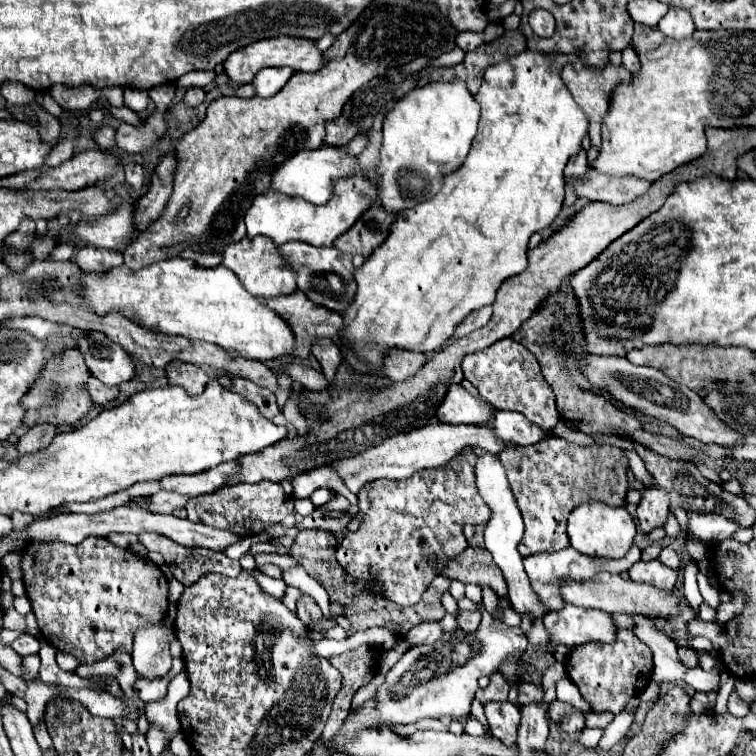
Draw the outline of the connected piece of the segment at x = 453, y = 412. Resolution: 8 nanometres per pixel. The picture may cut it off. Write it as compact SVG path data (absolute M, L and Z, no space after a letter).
M452 385L448 397L438 409L438 419L450 425L482 425L494 417L496 409L492 405L482 405L478 397L470 395L462 385Z

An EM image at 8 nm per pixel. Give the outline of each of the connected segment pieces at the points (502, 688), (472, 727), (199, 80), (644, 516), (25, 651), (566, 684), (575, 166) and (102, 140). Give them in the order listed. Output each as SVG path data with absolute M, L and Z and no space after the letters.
M500 673L492 675L490 677L490 685L486 689L478 689L476 697L482 701L482 703L488 703L488 701L506 701L508 699L508 681L504 681L504 677Z
M468 715L468 717L466 717L466 721L464 721L464 731L470 733L470 735L484 735L484 733L486 733L484 725L482 725L474 715Z
M191 71L182 75L176 85L178 87L204 87L208 83L212 83L216 77L214 71Z
M658 485L654 489L642 489L642 499L638 503L638 523L644 533L650 533L666 525L670 513L668 493Z
M22 633L22 635L12 643L12 649L14 649L20 657L36 655L36 653L38 653L38 649L40 649L40 641L38 641L34 635Z
M568 677L560 679L558 685L556 685L556 695L560 701L566 701L566 703L572 703L574 707L582 709L582 711L590 711L588 709L588 703L580 697L580 691L576 689L576 685L572 685L572 681L568 681Z
M584 149L578 153L578 157L570 159L566 165L566 177L564 179L572 179L572 177L580 177L588 171L588 163L586 163L586 153Z
M100 127L96 133L94 133L94 139L96 143L102 147L102 149L116 149L116 139L114 139L116 131L112 127Z

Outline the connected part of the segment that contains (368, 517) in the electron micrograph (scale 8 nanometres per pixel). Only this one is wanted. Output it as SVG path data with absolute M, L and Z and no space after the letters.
M464 449L464 457L462 457L460 461L452 461L452 465L422 469L422 471L414 473L410 479L404 479L404 481L388 481L388 479L384 479L384 481L372 481L370 491L368 491L368 495L370 495L370 509L368 509L368 513L364 515L364 519L362 519L362 523L360 523L360 529L358 529L356 533L350 533L350 531L348 531L348 533L344 535L344 541L342 541L340 549L336 551L338 563L340 563L352 577L356 577L356 579L362 579L362 581L366 581L366 583L370 583L370 579L378 581L380 587L374 587L374 591L384 589L384 595L390 597L390 601L394 601L394 603L398 603L398 605L416 605L416 603L420 601L424 589L428 589L428 585L430 585L432 579L436 577L436 573L432 573L432 569L428 569L428 565L424 565L424 555L428 555L428 553L446 553L444 557L452 557L452 553L462 553L462 551L466 549L466 537L462 535L462 527L464 527L466 523L478 525L478 521L488 521L488 519L492 517L490 507L484 503L482 495L480 495L478 489L476 489L476 473L474 473L476 461L478 461L478 455L476 455L472 449Z

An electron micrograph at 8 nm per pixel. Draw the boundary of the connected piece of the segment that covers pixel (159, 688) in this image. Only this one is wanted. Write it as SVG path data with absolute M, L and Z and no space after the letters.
M170 673L166 677L160 677L160 679L136 679L134 691L144 703L158 701L158 699L166 697L166 689L168 689L170 679L172 679Z

